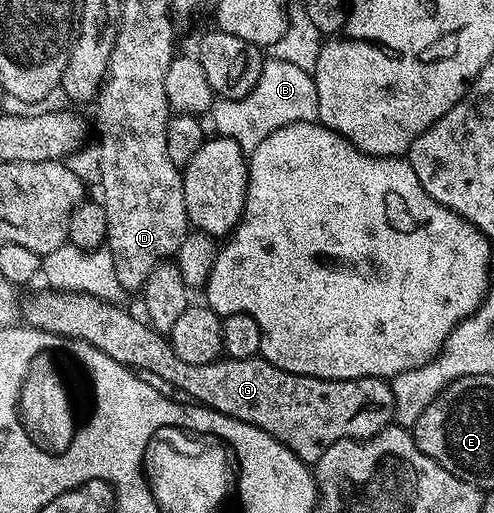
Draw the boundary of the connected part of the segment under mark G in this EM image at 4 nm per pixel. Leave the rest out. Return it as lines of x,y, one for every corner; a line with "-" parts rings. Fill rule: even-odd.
34,292
23,299
20,304
20,316
29,327
36,330
51,332
57,336
67,336
88,342
96,346
96,350
104,350
108,358
116,358
126,368
133,368
135,372
149,370
164,378
171,384
175,393
183,392
183,397
189,398
195,405
210,408
225,416
236,418
245,424
256,426
264,430
276,442
286,445
298,460
303,460
307,466
318,463
318,459
332,446
341,440
366,440
376,435
380,430
391,427
395,423
394,399
389,383
383,377
369,376
355,380
321,380
311,376
301,376
280,370
272,362
263,360
261,355
243,360
219,358
212,362
193,364
184,362
180,354
170,344
169,339
161,332
155,332
145,319
133,316
130,312
118,308
117,303
101,300
83,292

